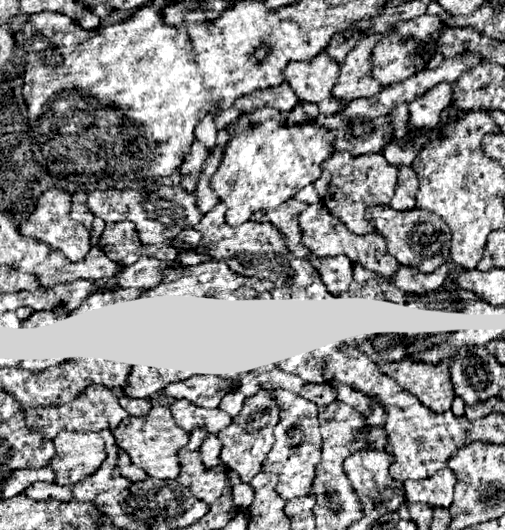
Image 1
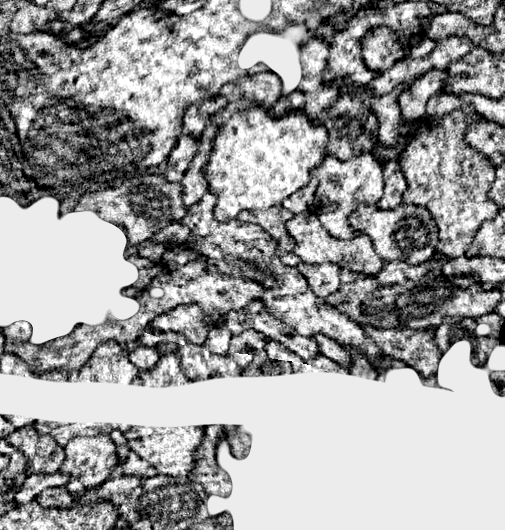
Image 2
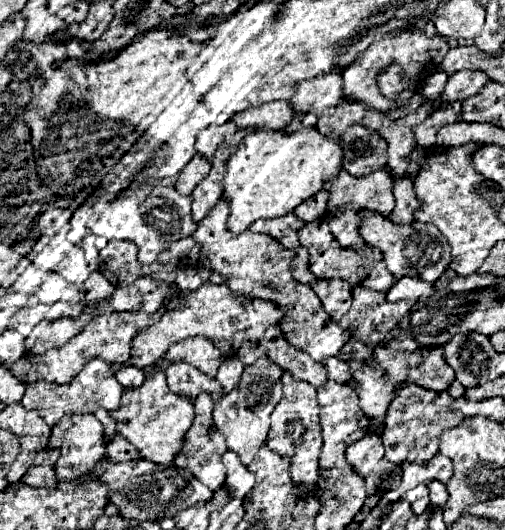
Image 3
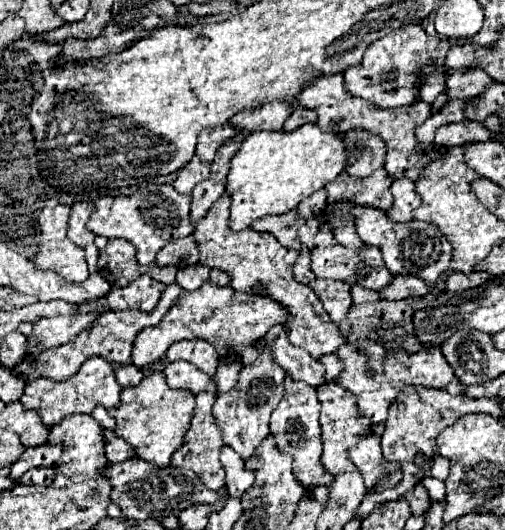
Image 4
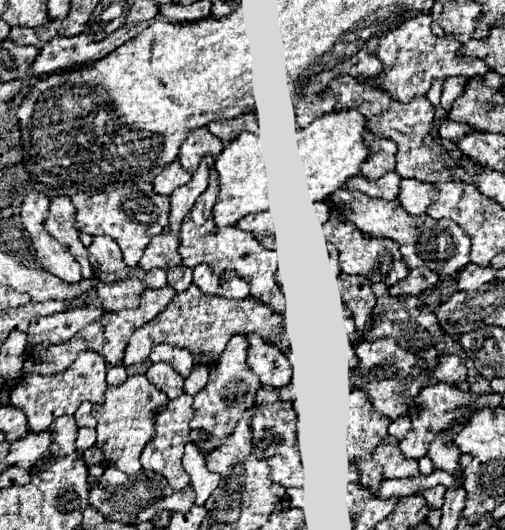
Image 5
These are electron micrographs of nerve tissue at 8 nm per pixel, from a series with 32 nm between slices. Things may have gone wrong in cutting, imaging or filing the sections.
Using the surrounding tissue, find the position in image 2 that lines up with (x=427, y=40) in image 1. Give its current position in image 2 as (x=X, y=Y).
(x=414, y=28)

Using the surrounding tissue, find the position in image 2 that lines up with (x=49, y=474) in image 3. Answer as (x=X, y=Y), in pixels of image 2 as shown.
(x=61, y=493)

